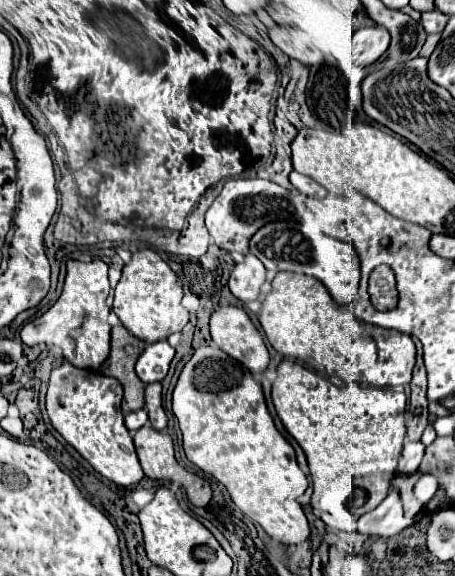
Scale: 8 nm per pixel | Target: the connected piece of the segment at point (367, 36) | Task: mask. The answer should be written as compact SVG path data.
M373 25L373 27L363 27L353 33L353 45L357 51L357 61L359 65L367 67L375 63L389 47L389 31L385 27Z

